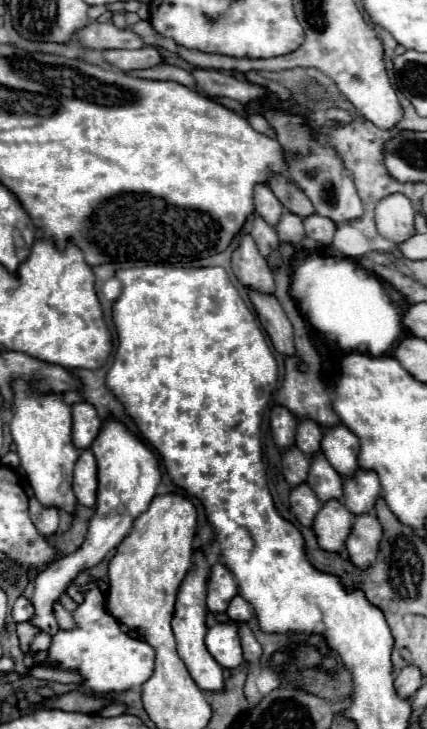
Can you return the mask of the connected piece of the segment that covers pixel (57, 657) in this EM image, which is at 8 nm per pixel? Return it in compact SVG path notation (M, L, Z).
M95 582L79 586L79 592L83 594L83 602L73 610L75 628L59 630L55 638L51 638L47 658L43 662L35 662L33 666L75 672L81 676L81 684L95 696L123 694L145 684L145 680L153 676L155 648L121 630L121 624L107 612L105 594Z

